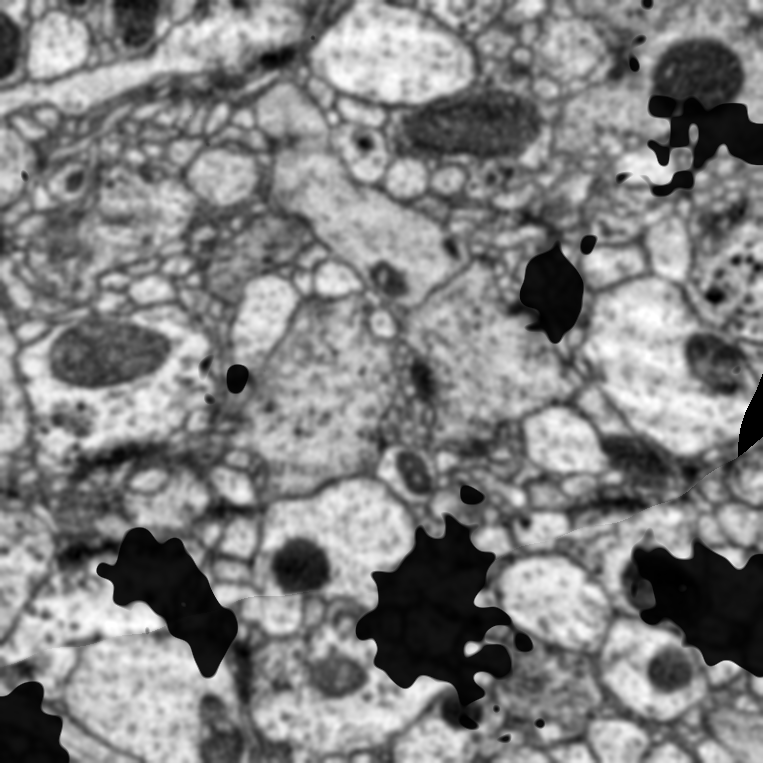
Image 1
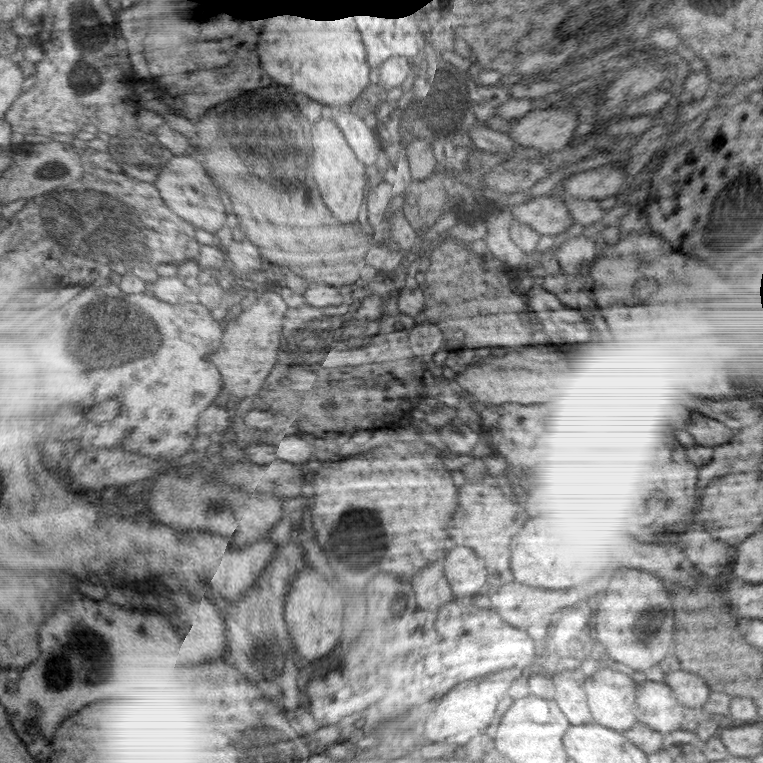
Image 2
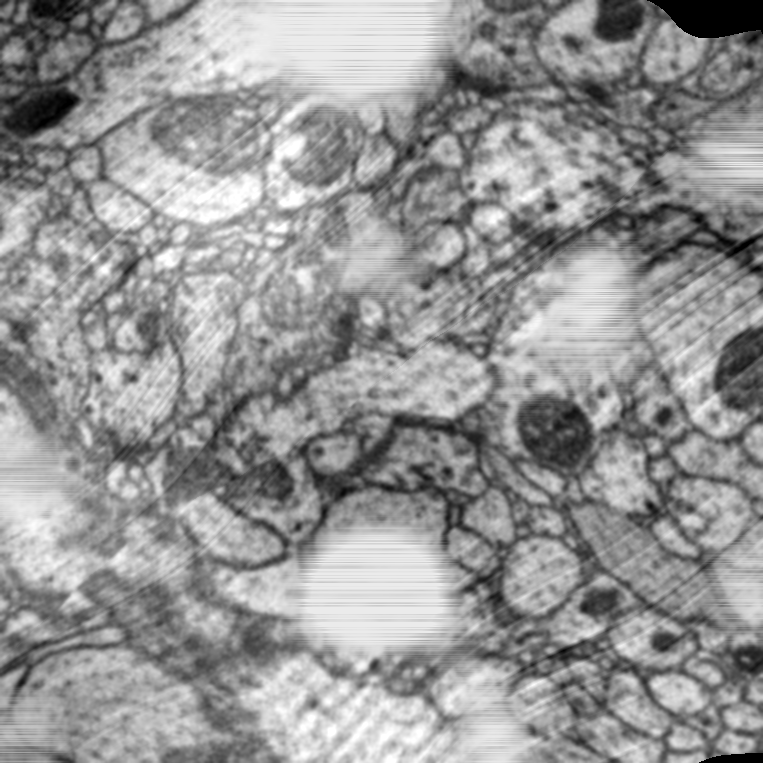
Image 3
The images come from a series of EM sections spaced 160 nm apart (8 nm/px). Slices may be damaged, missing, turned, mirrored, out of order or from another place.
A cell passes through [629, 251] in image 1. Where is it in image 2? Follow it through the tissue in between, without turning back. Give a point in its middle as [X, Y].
[548, 217]

